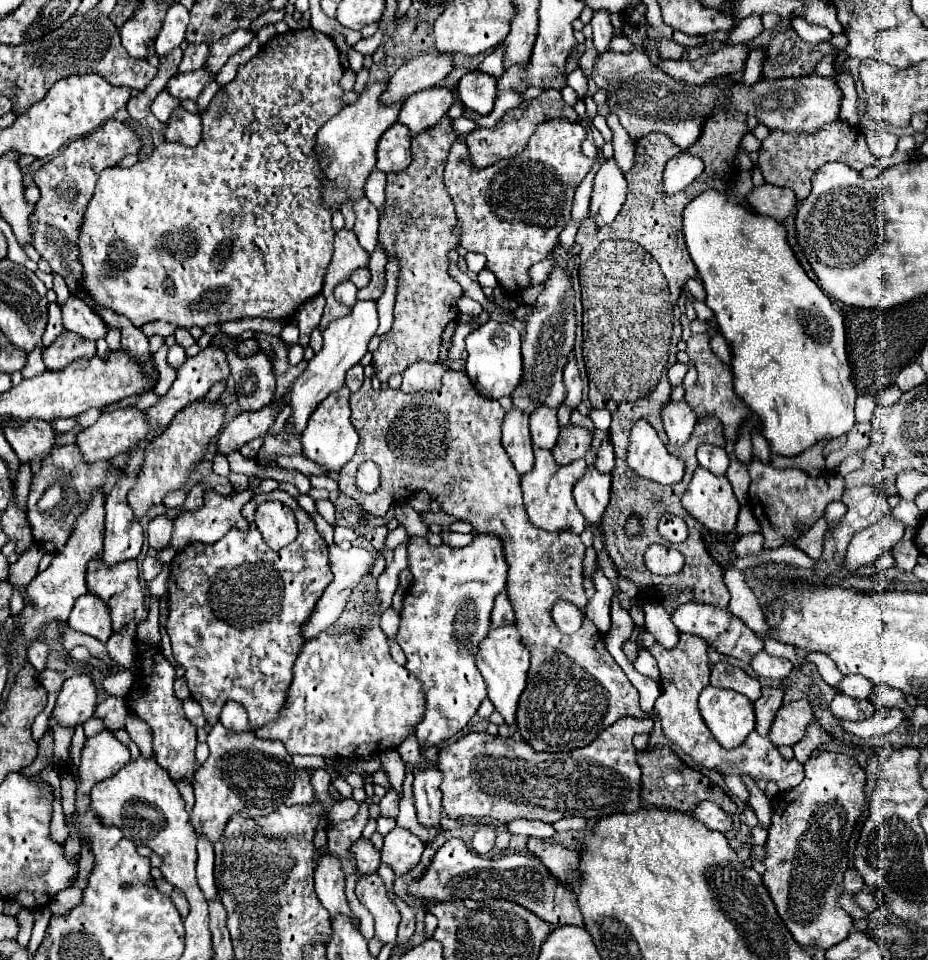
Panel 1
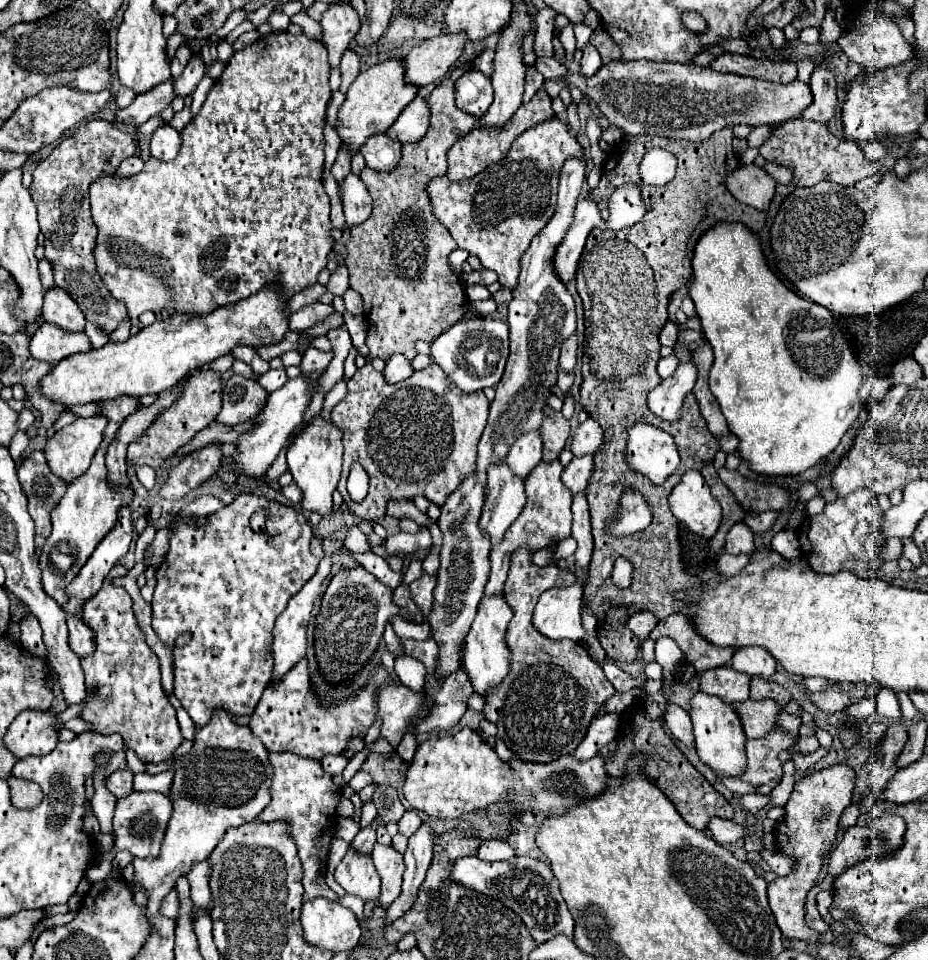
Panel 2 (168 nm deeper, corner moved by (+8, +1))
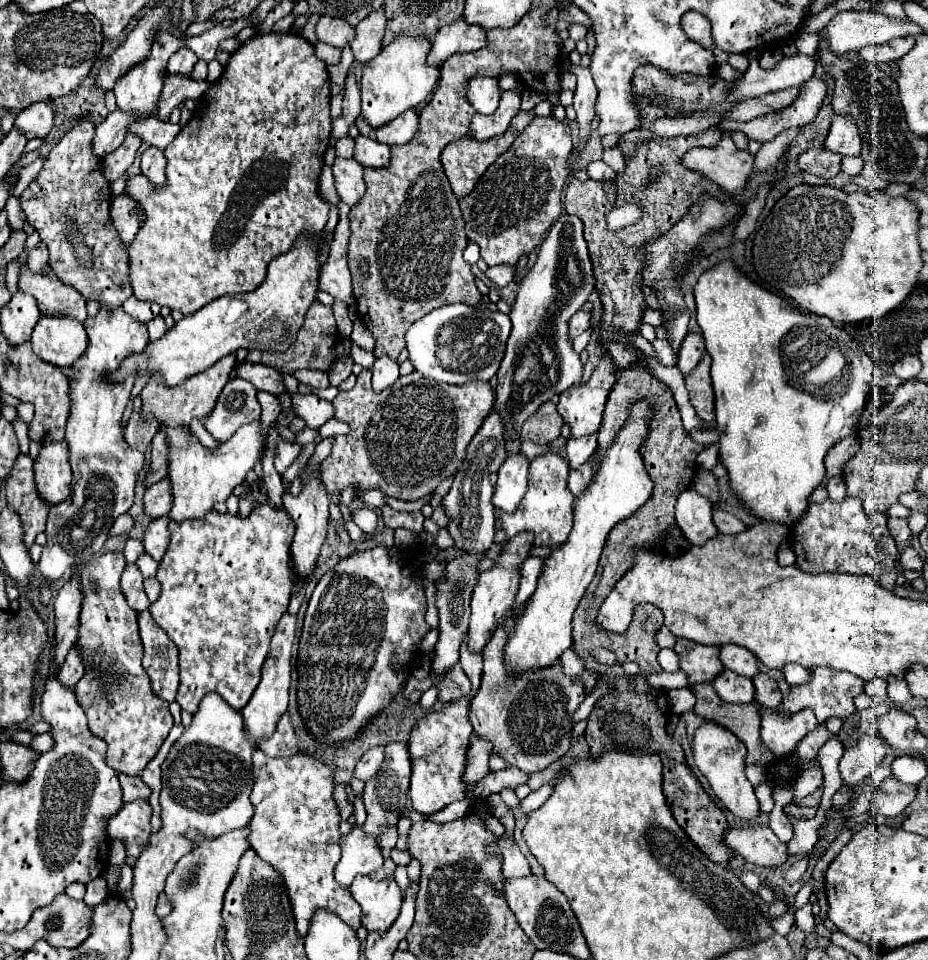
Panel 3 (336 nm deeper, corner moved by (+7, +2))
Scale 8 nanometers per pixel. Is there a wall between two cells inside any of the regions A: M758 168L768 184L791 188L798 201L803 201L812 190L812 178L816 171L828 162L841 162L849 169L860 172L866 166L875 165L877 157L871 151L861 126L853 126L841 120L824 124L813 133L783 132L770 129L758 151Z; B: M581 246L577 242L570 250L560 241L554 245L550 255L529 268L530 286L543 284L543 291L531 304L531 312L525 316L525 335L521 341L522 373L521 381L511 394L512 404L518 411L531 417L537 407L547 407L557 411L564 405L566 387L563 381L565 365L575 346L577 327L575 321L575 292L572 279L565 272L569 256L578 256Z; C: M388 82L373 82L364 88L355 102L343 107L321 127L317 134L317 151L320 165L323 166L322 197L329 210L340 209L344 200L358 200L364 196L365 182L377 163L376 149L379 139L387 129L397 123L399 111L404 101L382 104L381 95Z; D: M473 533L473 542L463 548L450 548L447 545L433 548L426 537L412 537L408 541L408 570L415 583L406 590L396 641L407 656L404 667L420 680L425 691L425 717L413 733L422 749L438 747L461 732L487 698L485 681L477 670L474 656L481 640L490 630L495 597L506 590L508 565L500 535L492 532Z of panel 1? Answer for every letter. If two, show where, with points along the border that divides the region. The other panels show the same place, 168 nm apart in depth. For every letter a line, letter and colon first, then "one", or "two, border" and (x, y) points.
A: one
B: two, border (550, 253), (552, 267), (542, 283)
C: one
D: one

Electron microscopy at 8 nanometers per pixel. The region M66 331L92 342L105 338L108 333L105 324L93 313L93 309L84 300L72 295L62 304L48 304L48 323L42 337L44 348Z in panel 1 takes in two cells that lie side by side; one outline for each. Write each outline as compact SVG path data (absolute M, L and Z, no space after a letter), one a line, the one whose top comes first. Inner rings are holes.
M71 295L68 300L58 305L65 331L74 332L92 342L99 341L107 335L105 324L84 300Z
M58 303L48 304L48 323L45 333L43 334L42 341L44 348L50 346L55 338L58 338L60 334L63 334L65 328L62 323L61 312Z

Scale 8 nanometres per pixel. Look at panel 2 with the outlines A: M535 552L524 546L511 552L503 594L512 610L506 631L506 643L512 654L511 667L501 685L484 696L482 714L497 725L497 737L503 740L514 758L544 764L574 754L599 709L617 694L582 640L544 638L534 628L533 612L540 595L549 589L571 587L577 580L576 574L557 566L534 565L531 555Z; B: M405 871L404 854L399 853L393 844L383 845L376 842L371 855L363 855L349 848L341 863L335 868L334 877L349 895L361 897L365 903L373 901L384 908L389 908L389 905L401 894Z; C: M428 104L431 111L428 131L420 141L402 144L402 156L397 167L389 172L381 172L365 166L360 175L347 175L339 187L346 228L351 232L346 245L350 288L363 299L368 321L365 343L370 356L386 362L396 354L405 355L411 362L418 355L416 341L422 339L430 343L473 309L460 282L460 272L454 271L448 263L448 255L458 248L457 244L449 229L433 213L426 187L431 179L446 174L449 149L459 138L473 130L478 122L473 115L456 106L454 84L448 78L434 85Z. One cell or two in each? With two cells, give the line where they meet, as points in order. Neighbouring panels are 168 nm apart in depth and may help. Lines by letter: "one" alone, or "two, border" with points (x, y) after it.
A: one
B: two, border (370, 855), (374, 869), (380, 878), (378, 903)
C: two, border (359, 175), (371, 197), (372, 210), (363, 222), (349, 228)

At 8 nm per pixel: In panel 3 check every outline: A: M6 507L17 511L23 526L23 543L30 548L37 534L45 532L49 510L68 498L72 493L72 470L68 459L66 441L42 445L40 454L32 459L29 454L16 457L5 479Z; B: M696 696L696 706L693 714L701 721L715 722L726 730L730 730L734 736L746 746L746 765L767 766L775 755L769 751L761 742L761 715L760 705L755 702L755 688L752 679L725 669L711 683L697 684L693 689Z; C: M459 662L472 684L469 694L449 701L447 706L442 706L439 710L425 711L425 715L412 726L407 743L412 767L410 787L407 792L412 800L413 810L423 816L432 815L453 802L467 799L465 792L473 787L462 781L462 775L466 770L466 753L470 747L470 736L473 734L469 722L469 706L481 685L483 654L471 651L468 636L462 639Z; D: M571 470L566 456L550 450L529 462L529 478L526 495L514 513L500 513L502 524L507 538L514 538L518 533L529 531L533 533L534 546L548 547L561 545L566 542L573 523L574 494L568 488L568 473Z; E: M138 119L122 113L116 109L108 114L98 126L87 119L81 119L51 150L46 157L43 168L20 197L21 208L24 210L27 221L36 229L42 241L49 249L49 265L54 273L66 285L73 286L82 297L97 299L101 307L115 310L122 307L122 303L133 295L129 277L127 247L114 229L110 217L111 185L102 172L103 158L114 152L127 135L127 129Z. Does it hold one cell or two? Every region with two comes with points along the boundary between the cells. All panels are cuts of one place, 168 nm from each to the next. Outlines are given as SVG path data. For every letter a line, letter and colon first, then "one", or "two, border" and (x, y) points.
A: two, border (33, 460), (32, 471), (35, 490), (50, 507)
B: two, border (711, 683), (710, 685), (717, 695), (724, 701), (731, 703), (754, 702)
C: one
D: one
E: two, border (95, 126), (90, 140), (90, 147), (92, 152), (102, 159)

